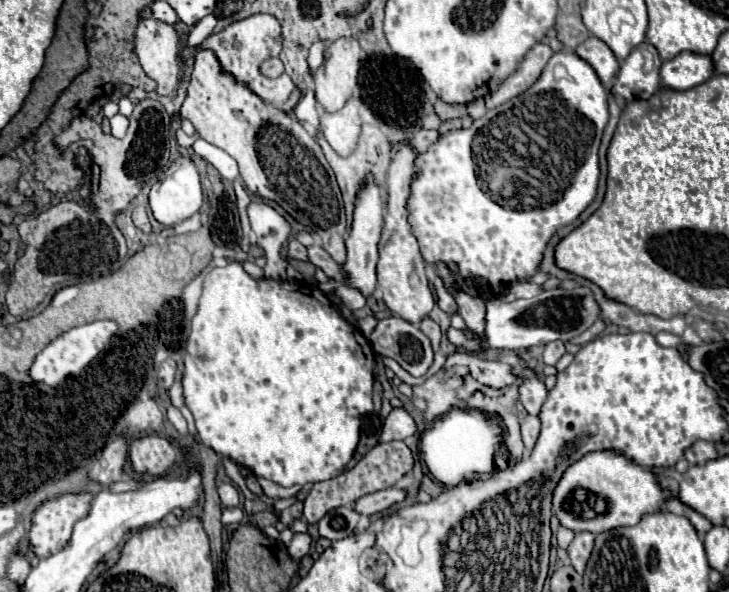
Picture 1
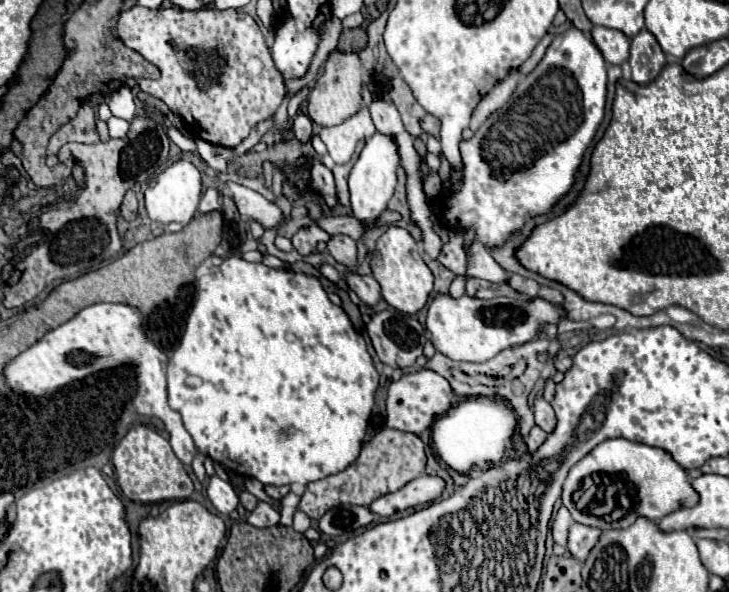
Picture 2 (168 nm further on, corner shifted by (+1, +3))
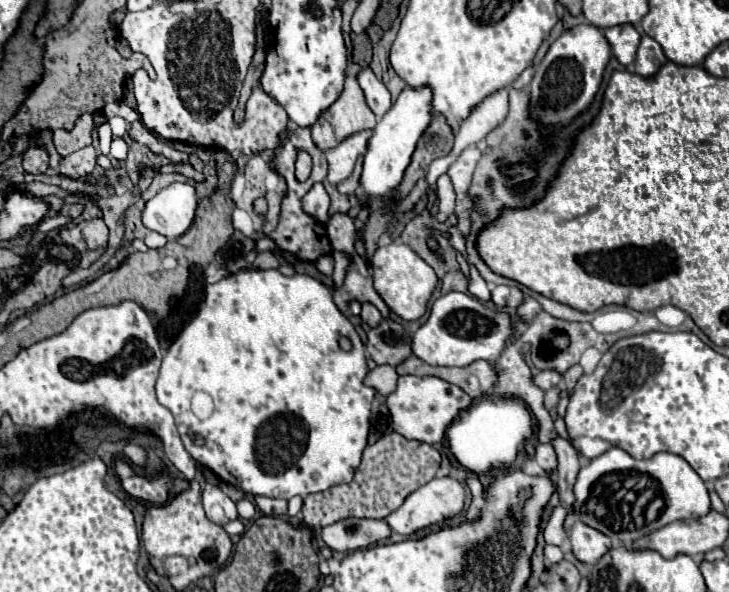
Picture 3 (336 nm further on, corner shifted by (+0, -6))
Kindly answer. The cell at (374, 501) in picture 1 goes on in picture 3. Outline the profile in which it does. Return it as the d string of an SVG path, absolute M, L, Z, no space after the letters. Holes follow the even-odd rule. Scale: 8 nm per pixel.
M450 476L434 478L428 484L414 490L404 500L404 504L398 510L394 510L392 514L388 514L384 520L398 534L412 534L412 532L416 532L420 528L426 528L426 526L432 526L436 522L442 522L446 518L456 516L462 510L462 502L464 502L464 490L462 490L462 484L458 480L454 480Z

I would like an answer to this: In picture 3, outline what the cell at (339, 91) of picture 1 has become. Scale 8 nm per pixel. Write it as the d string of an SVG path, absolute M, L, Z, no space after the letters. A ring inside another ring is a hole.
M346 76L344 90L338 100L320 114L320 120L312 126L312 140L320 150L334 148L346 136L374 128L376 116L364 100L364 92L354 76Z

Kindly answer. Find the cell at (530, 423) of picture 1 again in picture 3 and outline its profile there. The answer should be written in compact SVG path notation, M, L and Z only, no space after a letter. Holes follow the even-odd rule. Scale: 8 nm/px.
M538 444L534 458L546 472L556 470L556 452L554 452L554 448L550 444Z

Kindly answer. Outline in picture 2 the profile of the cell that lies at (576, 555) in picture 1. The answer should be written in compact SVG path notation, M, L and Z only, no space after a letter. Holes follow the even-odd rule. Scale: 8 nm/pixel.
M573 523L569 527L569 545L567 545L567 549L571 551L571 555L577 561L583 563L587 559L589 551L599 541L599 535L601 535L601 531L595 529L595 527L587 527L587 525L581 525L581 523Z

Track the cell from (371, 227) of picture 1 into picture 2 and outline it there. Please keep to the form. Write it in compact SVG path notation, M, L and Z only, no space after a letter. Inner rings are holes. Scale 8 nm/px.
M375 131L369 139L365 139L365 147L357 159L357 163L351 169L349 177L349 191L351 191L351 207L353 215L363 221L371 223L375 221L381 211L387 207L389 199L393 197L395 185L397 185L397 169L401 165L401 157L397 153L397 143L391 135Z

